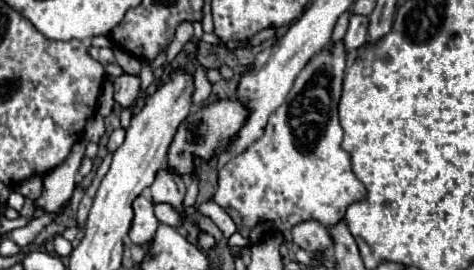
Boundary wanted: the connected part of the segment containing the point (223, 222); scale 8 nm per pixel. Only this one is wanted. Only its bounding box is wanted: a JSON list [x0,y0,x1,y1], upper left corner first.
[199,201,235,239]

